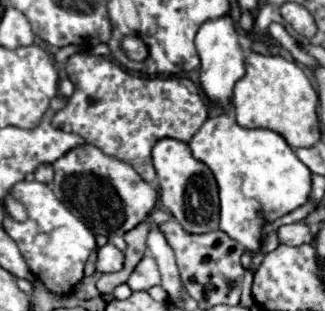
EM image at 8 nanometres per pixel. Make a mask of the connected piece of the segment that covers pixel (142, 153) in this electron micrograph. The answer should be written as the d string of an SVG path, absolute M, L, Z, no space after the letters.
M86 52L68 58L66 74L74 82L76 92L68 104L56 112L52 124L60 130L80 134L88 144L132 164L132 168L150 184L156 180L150 156L154 144L162 138L190 142L208 118L208 106L204 104L200 88L188 78L134 76L116 62Z

